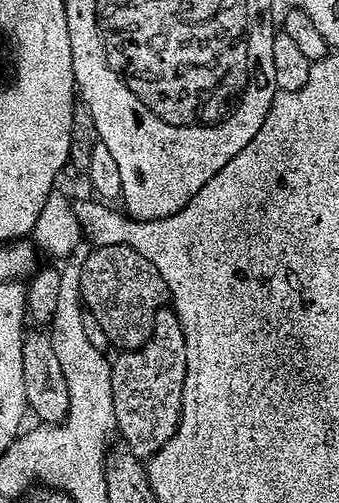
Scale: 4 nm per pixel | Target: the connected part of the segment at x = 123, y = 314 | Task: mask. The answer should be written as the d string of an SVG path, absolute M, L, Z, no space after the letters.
M111 244L101 248L93 247L92 253L84 260L80 268L80 296L84 299L83 307L93 312L102 326L103 333L109 338L111 347L116 350L140 348L152 333L152 323L156 311L169 303L168 287L162 282L162 274L154 270L153 264L142 258L138 250L130 250L125 244Z

